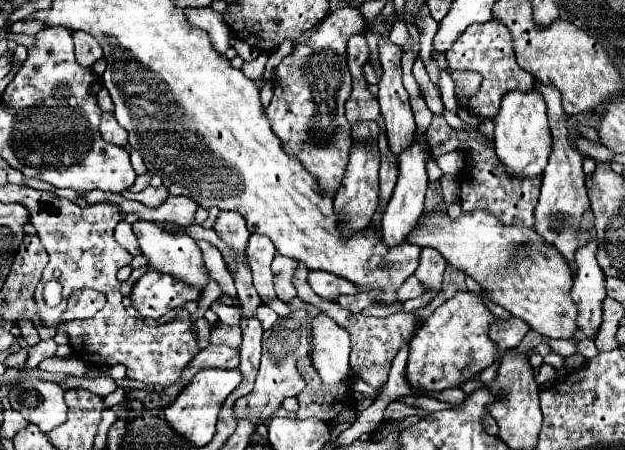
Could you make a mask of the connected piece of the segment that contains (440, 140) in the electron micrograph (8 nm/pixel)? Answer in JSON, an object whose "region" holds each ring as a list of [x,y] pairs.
{"region":[[[434,114],[432,124],[426,130],[426,136],[428,136],[434,158],[442,156],[444,152],[452,152],[452,150],[462,150],[466,154],[464,168],[458,174],[462,212],[472,212],[474,208],[486,208],[488,212],[494,212],[494,216],[498,216],[498,220],[502,220],[506,224],[518,224],[518,226],[534,224],[534,208],[538,204],[538,188],[542,184],[540,176],[538,178],[510,176],[502,168],[502,164],[494,152],[494,142],[488,140],[478,130],[478,126],[452,128],[444,120],[444,116]]]}

